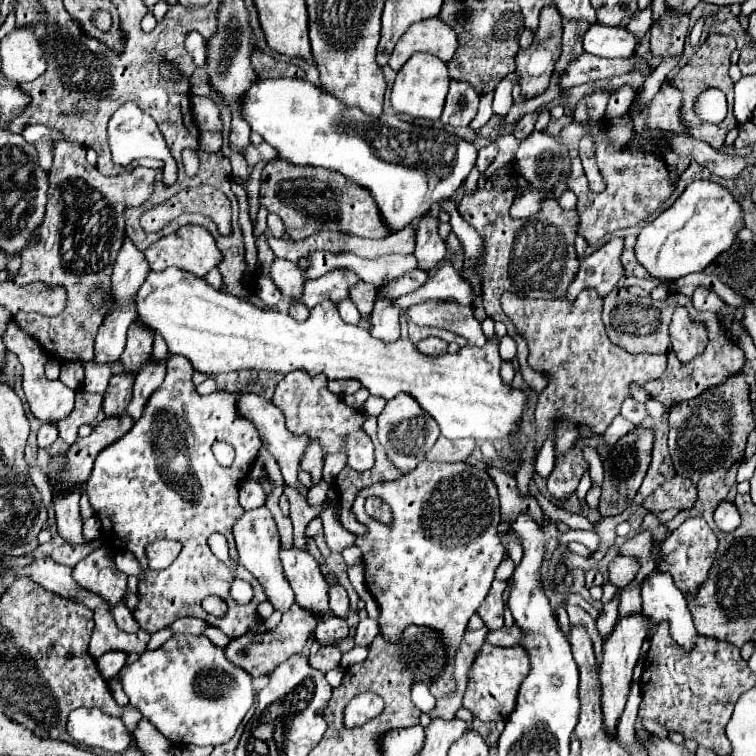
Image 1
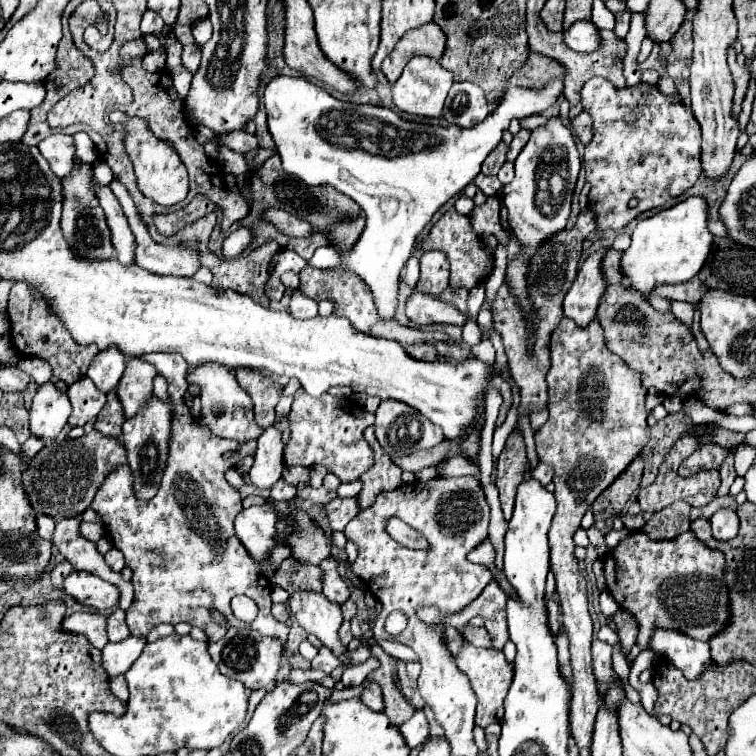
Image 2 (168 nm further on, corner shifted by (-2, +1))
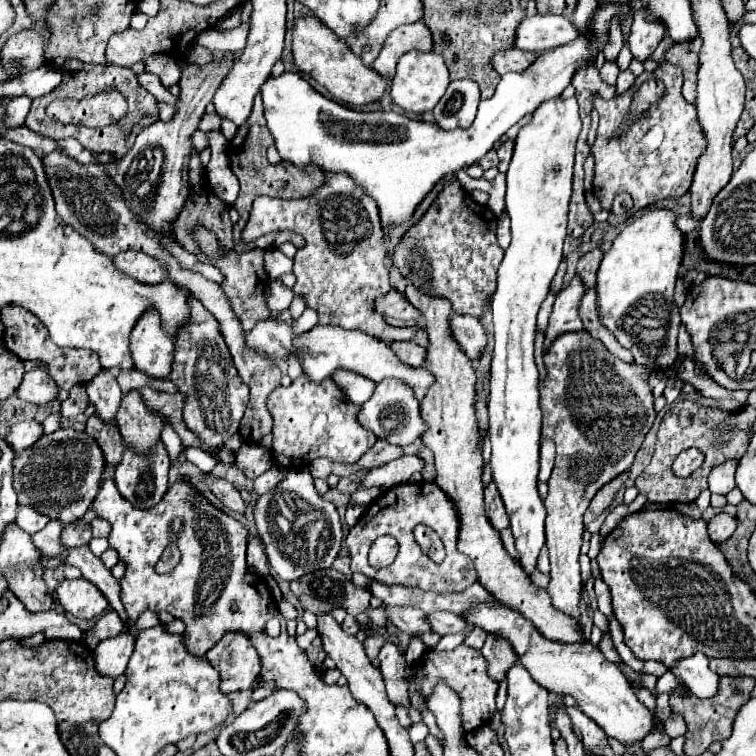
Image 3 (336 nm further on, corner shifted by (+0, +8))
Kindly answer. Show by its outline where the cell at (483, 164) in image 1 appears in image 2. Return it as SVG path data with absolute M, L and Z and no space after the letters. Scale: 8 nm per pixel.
M504 141L500 145L496 145L496 149L492 149L492 153L486 157L486 161L482 165L482 173L496 175L498 169L502 167L502 163L506 161L506 151L508 151L508 145Z

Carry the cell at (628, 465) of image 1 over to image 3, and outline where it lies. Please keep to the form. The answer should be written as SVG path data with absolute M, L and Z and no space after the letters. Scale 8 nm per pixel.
M628 472L620 474L618 478L614 478L614 482L608 482L606 486L602 486L602 490L598 490L598 494L592 498L586 514L584 514L584 524L590 524L596 516L600 516L602 512L606 512L606 508L610 506L612 498L616 496L616 492L620 490L620 486L628 480Z

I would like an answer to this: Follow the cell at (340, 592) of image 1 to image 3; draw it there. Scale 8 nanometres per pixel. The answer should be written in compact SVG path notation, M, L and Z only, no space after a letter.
M426 709L421 712L421 716L422 716L422 721L429 728L430 734L437 737L440 743L443 744L444 736L436 724L436 719L435 719L434 714L432 714L432 712Z

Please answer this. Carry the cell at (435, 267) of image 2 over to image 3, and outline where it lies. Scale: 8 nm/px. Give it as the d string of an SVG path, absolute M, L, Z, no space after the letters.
M412 284L406 286L404 296L414 308L422 312L426 320L428 346L426 346L424 368L432 370L434 386L430 386L430 390L426 392L426 398L420 402L420 416L426 422L426 432L422 434L422 442L434 452L436 470L438 470L438 476L436 476L438 488L444 490L446 496L454 502L454 508L458 508L458 514L460 514L458 550L470 556L470 560L474 562L474 568L478 572L478 582L498 602L520 610L520 614L524 614L524 618L528 618L544 638L564 642L564 644L584 642L586 636L582 632L580 622L556 610L550 602L546 588L536 588L532 584L530 576L522 570L520 562L514 560L510 554L506 554L500 542L500 534L490 526L484 514L482 454L478 452L480 434L478 434L478 422L474 414L476 372L472 368L472 360L460 350L458 342L452 336L450 322L448 322L452 312L450 302L446 298L426 296Z

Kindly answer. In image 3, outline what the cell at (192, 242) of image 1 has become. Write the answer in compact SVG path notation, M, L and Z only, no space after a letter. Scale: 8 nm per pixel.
M138 250L120 252L118 256L114 256L114 266L142 284L158 284L166 280L166 270L160 266L160 262L154 262L154 258Z

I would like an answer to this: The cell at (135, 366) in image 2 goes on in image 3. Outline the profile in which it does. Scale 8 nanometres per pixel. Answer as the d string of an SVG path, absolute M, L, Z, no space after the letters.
M130 390L122 396L116 424L120 428L124 444L132 450L138 450L138 454L146 454L146 450L150 450L150 446L160 440L160 432L164 428L162 418L158 414L152 414L144 406L136 390Z

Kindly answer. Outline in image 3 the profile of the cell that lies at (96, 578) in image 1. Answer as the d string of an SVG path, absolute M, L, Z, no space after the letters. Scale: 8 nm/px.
M84 578L64 580L56 588L56 602L64 608L64 612L82 620L94 620L108 608L104 594Z

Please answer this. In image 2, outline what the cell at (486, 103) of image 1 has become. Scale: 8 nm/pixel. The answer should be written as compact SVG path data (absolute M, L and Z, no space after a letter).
M530 53L526 65L508 79L506 87L524 85L524 89L540 89L540 85L544 85L544 81L550 81L552 77L564 81L564 69L560 69L560 63L552 61L550 57Z

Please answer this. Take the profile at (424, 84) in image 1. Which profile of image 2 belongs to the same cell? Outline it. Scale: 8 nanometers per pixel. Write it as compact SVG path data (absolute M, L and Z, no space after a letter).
M412 57L408 61L408 65L404 67L400 79L394 83L392 97L394 97L394 103L400 111L406 111L410 115L422 115L422 117L440 117L452 83L454 83L452 73L448 73L436 59Z

